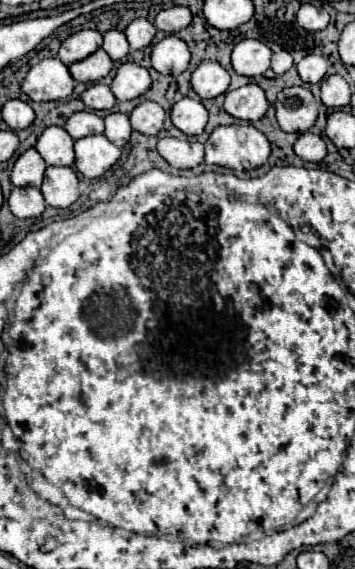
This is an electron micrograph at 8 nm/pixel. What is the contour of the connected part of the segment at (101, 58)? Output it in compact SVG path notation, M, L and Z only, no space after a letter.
M100 49L92 53L88 59L84 59L84 63L72 63L68 65L68 69L76 81L92 83L92 81L100 81L104 75L112 71L112 59L104 49Z

